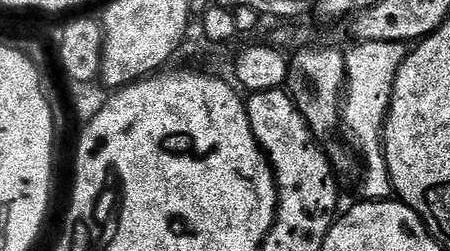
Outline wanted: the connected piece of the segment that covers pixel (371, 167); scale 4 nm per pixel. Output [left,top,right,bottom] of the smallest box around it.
[341,41,407,201]

